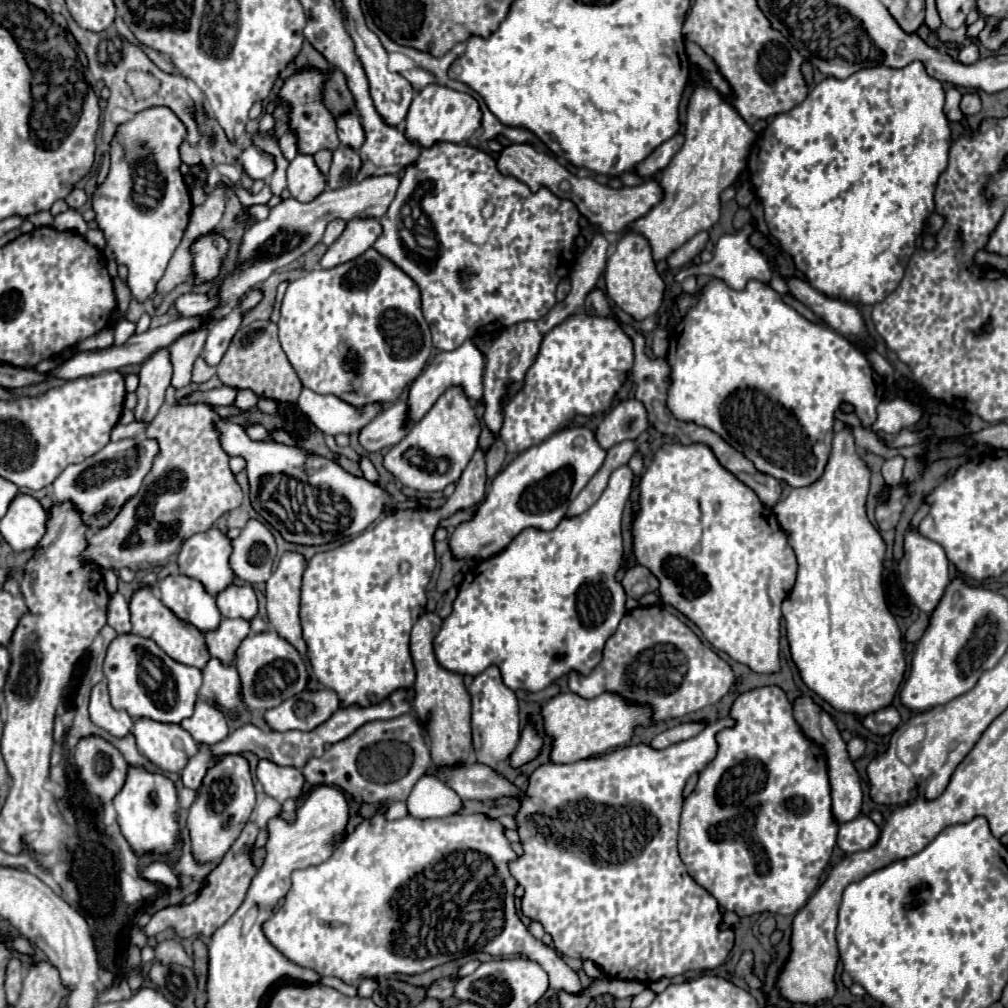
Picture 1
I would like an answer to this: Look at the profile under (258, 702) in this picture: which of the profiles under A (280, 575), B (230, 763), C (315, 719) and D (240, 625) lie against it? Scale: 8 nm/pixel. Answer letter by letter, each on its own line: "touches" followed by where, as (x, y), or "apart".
A: touches (287, 641)
B: apart
C: touches (286, 699)
D: touches (238, 647)

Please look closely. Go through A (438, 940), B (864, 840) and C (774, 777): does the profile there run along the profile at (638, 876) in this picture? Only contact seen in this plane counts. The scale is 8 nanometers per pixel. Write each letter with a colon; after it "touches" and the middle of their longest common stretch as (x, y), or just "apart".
A: touches (510, 871)
B: apart
C: touches (686, 867)

